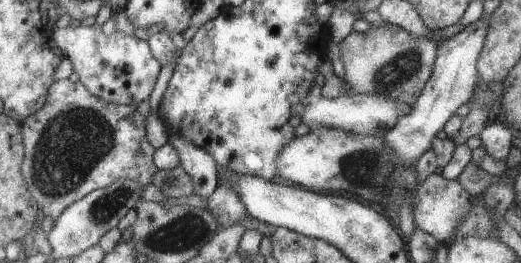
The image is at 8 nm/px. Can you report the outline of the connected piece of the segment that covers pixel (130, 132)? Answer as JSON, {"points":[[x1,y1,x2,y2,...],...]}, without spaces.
{"points":[[68,78,55,81,47,91,46,103,21,124,25,145,22,175,39,209,56,219,69,205,118,179,130,178,142,185,152,184,159,169,153,160,155,149,146,138,145,125,150,113,149,100,136,105,115,104,96,97,80,81,72,82]]}

